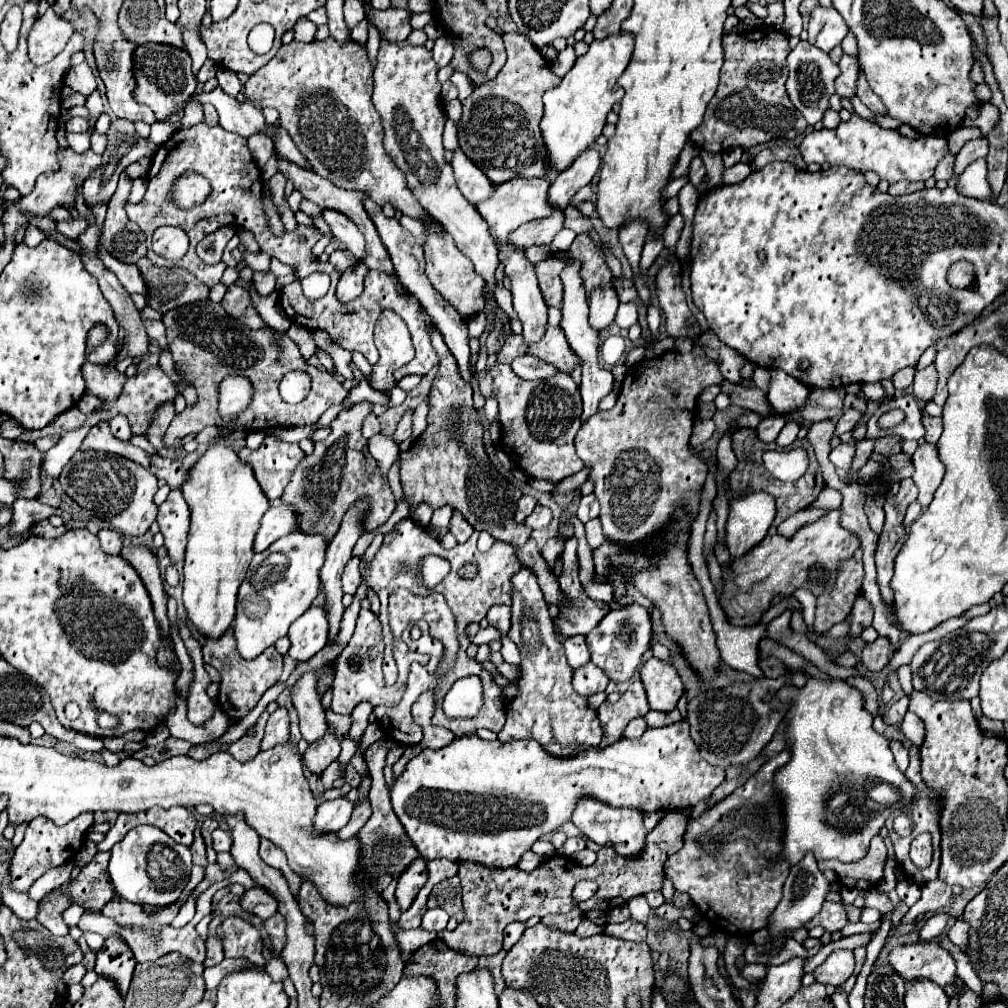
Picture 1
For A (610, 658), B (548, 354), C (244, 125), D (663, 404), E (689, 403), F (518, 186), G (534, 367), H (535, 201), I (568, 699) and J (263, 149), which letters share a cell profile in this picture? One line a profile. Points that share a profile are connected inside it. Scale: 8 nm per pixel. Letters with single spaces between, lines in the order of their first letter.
A
B
C
D E
F H
G
I
J

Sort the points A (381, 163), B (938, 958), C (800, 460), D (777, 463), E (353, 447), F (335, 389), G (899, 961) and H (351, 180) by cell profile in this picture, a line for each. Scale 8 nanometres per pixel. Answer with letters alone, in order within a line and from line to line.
A H
B G
C D
E
F

